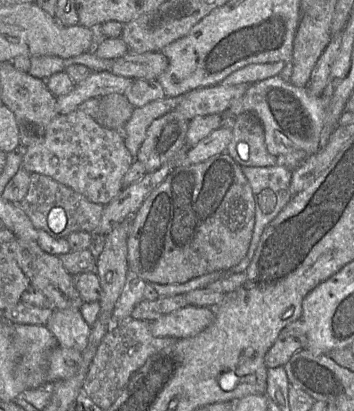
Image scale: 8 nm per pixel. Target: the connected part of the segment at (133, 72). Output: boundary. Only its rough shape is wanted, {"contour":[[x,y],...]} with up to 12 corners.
{"contour":[[160,51],[127,53],[110,72],[133,80],[156,80],[166,68]]}

